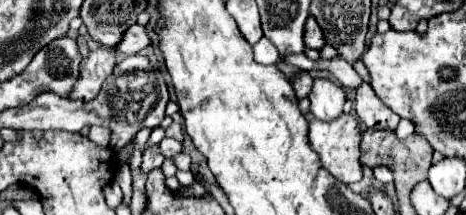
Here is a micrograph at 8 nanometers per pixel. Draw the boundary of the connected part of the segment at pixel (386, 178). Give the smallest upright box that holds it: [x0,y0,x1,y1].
[374,166,394,190]

